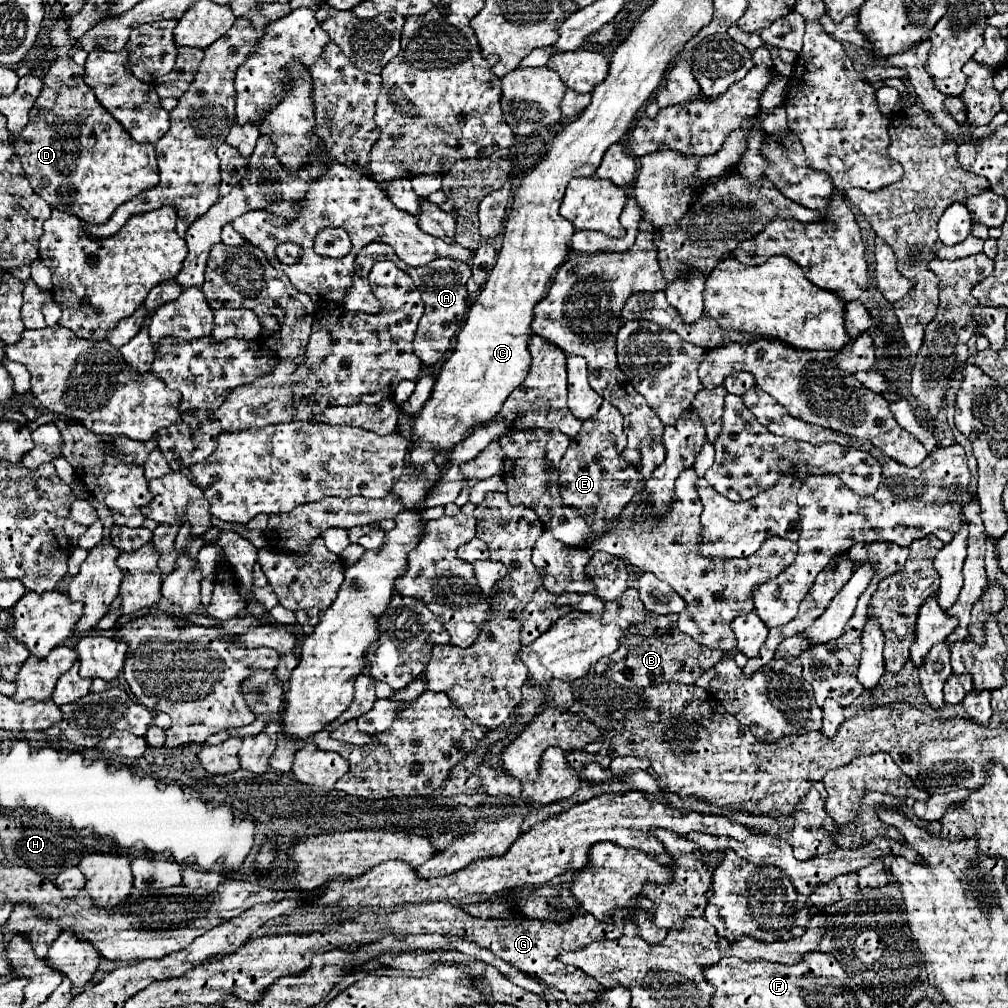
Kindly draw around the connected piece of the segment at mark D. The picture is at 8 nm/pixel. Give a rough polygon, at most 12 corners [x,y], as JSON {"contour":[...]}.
{"contour":[[57,59],[13,137],[53,209],[91,225],[159,183],[155,147]]}

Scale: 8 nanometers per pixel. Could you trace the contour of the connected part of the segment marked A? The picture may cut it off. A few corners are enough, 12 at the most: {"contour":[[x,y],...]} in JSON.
{"contour":[[469,265],[409,273],[425,301],[413,339],[423,367],[451,349],[467,313]]}

